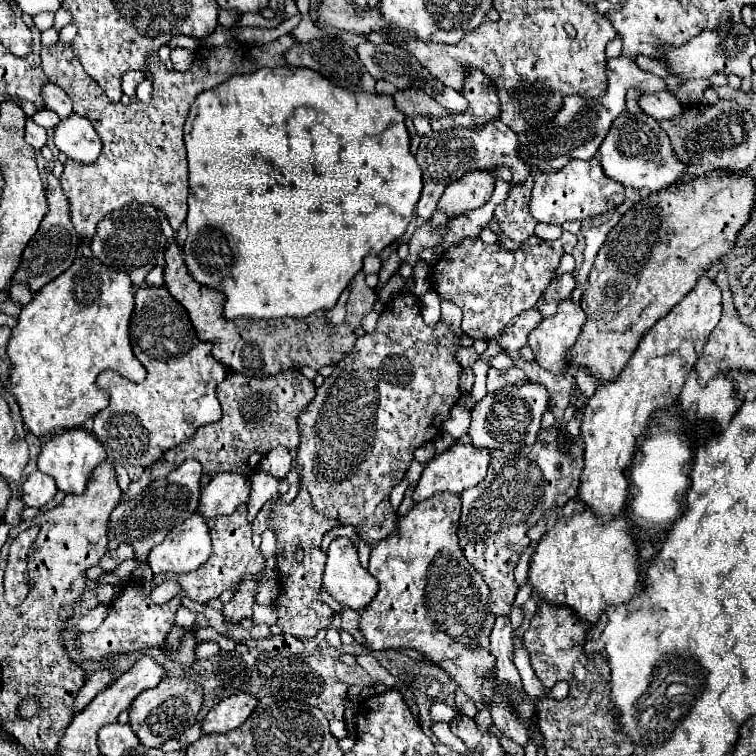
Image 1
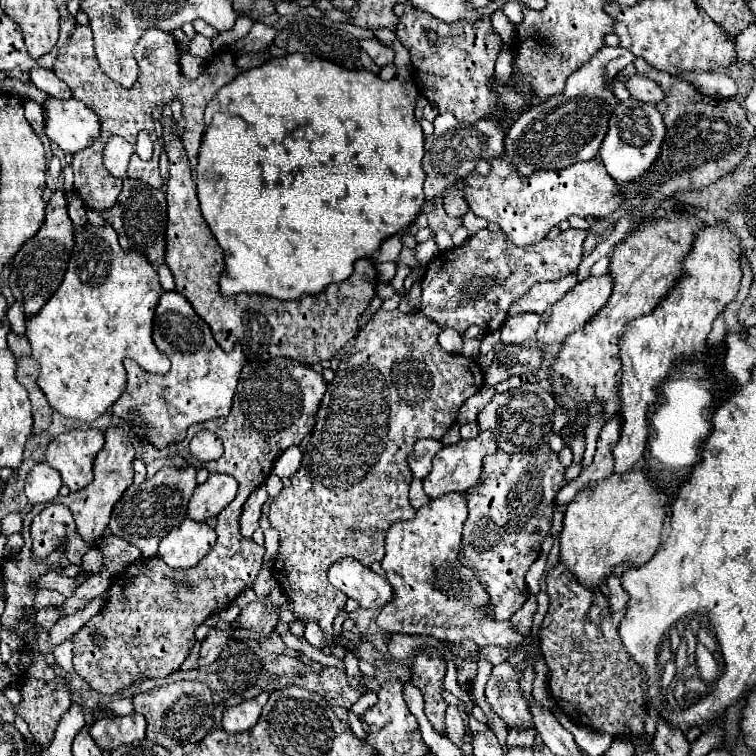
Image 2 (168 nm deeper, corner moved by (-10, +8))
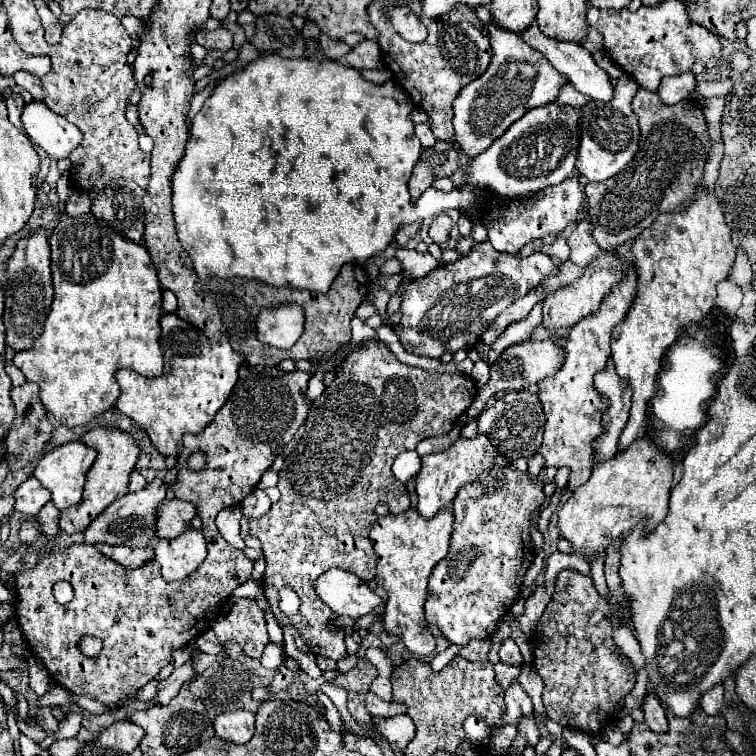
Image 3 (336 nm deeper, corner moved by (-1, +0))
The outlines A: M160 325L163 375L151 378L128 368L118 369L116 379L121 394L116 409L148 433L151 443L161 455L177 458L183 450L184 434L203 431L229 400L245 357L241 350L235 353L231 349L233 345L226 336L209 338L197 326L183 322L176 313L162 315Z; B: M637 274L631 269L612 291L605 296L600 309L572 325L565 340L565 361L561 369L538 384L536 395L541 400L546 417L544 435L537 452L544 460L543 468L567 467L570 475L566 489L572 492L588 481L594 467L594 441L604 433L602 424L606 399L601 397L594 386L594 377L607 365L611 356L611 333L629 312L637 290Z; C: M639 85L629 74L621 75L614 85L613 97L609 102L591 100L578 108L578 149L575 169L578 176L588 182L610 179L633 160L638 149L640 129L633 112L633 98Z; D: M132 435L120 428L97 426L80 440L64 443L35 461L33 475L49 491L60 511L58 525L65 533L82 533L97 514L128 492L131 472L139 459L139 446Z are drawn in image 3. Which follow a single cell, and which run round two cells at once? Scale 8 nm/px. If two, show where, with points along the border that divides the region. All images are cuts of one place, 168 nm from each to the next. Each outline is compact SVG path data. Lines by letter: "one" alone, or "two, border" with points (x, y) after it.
A: one
B: one
C: one
D: two, border (80, 439), (96, 452), (96, 456), (86, 472), (80, 500), (60, 511)

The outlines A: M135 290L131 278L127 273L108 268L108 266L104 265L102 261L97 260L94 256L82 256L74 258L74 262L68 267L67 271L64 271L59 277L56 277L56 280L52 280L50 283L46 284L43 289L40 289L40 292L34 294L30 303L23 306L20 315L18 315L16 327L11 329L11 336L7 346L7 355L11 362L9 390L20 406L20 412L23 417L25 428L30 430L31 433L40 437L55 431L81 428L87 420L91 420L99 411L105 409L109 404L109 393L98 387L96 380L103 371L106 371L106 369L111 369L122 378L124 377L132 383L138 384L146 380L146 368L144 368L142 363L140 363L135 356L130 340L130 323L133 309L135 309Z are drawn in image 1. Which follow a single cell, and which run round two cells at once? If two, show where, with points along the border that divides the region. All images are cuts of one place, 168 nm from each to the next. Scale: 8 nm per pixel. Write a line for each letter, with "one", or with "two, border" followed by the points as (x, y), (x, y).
A: one

